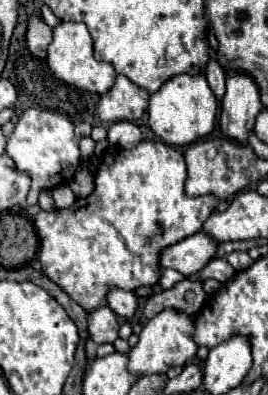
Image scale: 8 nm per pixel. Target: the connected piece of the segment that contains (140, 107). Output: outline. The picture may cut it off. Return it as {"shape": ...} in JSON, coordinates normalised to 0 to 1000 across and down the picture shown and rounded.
{"shape":[[[440,190],[425,215],[366,251],[366,296],[388,311],[425,306],[507,306],[552,271],[560,241],[485,210],[463,190]]]}

